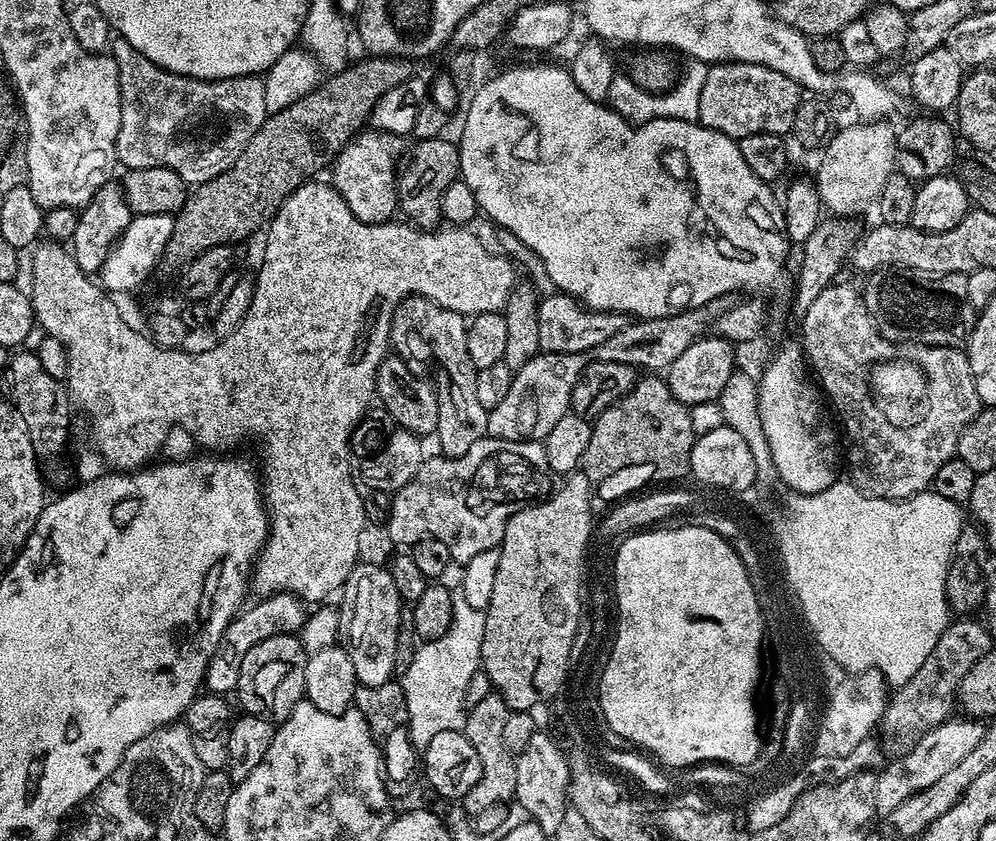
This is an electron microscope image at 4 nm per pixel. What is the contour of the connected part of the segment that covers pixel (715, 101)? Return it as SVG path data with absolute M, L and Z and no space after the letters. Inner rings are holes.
M738 60L716 62L709 67L702 98L698 98L699 123L737 142L750 134L784 136L791 133L801 99L800 85L770 66Z

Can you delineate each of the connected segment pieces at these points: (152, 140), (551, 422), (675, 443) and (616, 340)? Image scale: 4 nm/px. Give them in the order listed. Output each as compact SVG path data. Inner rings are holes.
M121 39L111 45L110 52L120 71L120 84L126 84L126 68L130 70L128 100L140 102L140 106L128 104L128 116L136 112L136 140L116 139L116 158L121 165L124 163L125 169L169 168L184 179L185 185L204 184L222 174L239 158L270 115L266 110L264 82L259 75L235 76L225 80L183 76L150 62L150 58ZM154 102L162 106L146 108ZM156 108L164 110L166 120L140 120L146 110Z
M541 351L533 360L515 369L510 382L510 394L506 394L506 399L489 411L487 435L493 440L531 440L547 436L550 430L554 430L558 418L562 418L571 409L574 386L580 381L585 367L585 357L579 352Z
M656 374L645 376L591 421L590 446L586 446L582 471L597 501L620 502L651 480L680 480L689 475L692 444L697 438L692 432L689 405L674 398L667 379L659 380Z
M729 294L714 298L697 308L681 310L678 314L666 318L637 319L606 338L606 342L602 342L600 347L595 349L595 359L631 364L640 370L666 370L672 365L674 358L682 355L682 350L689 348L695 340L701 339L715 325L716 320L722 318L722 314L726 314L726 310L730 310L737 303L737 297Z

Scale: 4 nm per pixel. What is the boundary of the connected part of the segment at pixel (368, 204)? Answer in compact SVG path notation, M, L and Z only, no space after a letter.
M367 129L354 136L336 156L330 172L330 182L340 197L359 216L390 214L398 208L396 162L405 155L405 137L380 129Z

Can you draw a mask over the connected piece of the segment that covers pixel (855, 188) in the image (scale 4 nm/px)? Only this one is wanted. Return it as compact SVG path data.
M881 118L871 122L856 122L860 124L852 124L849 128L841 127L836 135L832 137L830 143L824 145L820 160L820 169L814 175L814 183L816 189L820 191L820 202L825 209L828 208L833 217L836 218L852 218L857 214L863 204L870 205L879 197L886 180L890 178L892 172L897 171L896 167L896 133L895 127L888 125L887 119Z

